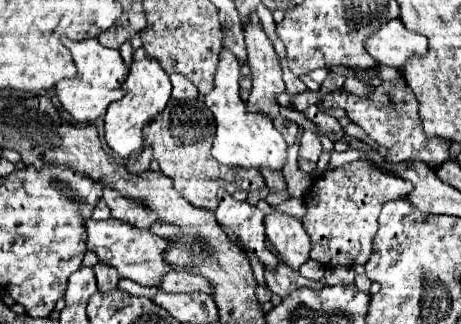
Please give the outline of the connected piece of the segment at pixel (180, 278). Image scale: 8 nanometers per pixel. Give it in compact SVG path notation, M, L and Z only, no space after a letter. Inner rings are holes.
M168 272L168 276L162 276L158 288L162 292L206 292L212 294L208 280L202 276L186 274L186 272Z

